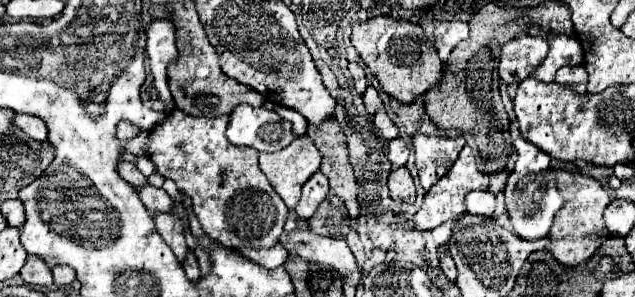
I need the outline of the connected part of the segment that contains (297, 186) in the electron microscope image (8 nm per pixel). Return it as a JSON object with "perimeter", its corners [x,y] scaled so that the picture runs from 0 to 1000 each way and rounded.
{"perimeter":[[[485,458],[466,465],[454,498],[431,519],[409,519],[409,572],[425,606],[428,633],[441,653],[454,700],[472,673],[479,613],[504,572],[504,512]]]}

